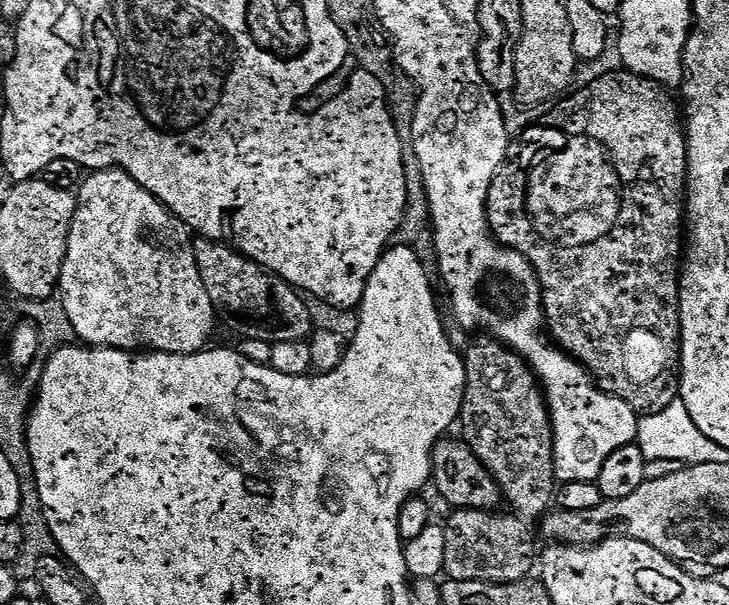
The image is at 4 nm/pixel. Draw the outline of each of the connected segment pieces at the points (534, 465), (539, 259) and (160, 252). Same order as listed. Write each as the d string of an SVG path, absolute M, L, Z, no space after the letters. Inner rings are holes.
M480 338L477 344L472 344L466 351L464 356L464 369L466 370L466 390L464 391L464 401L460 407L460 419L458 428L461 428L462 439L464 443L470 446L470 450L482 462L482 466L486 466L488 473L492 475L498 482L500 487L500 495L516 511L516 516L520 520L511 520L504 513L504 510L489 510L487 512L479 512L473 508L462 508L451 513L452 517L448 521L443 521L442 527L446 534L446 562L444 563L443 575L449 580L461 580L462 582L486 582L487 584L509 584L510 582L518 582L519 580L529 579L531 570L534 568L534 557L536 552L536 540L538 541L537 533L534 531L533 522L539 521L553 507L554 493L558 487L557 481L554 479L554 469L552 467L552 418L548 410L548 405L544 398L544 393L537 381L535 372L528 367L523 358L516 355L511 348L504 347L498 340L491 338Z
M627 70L611 72L585 88L576 88L555 105L544 124L525 127L517 142L509 143L508 156L498 169L488 191L488 227L496 241L522 254L534 266L544 293L544 319L550 336L573 360L588 369L588 375L603 392L622 398L640 416L658 414L680 395L680 274L682 271L682 225L686 220L688 183L688 138L682 112L671 100L669 89Z
M101 168L83 177L78 188L78 199L76 202L76 213L72 219L72 225L67 234L67 250L63 258L62 274L58 285L58 298L74 326L77 339L89 347L116 348L120 351L154 351L160 353L178 353L180 355L192 355L203 351L210 343L218 317L216 307L210 300L210 294L203 285L202 276L198 271L198 264L194 259L192 236L189 231L184 232L152 232L156 220L152 215L161 211L162 205L150 190L138 186L130 174L126 174L121 168ZM151 242L168 242L167 246L158 247Z

